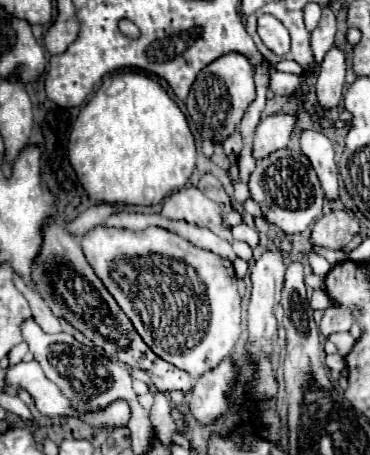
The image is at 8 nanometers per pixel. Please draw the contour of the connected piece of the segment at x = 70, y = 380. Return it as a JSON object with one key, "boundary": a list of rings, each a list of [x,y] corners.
{"boundary":[[[32,317],[24,319],[20,323],[20,331],[22,331],[22,339],[26,341],[34,359],[44,369],[46,377],[60,387],[62,395],[70,401],[70,405],[76,411],[80,411],[80,413],[100,411],[100,409],[108,407],[110,403],[114,403],[116,399],[126,399],[130,403],[136,401],[136,393],[132,389],[130,367],[102,357],[92,347],[86,347],[86,345],[78,343],[72,335],[44,333]]]}

